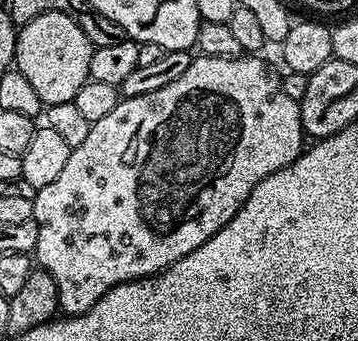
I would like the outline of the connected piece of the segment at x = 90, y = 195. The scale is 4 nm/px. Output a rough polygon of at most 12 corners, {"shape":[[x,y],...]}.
{"shape":[[263,57],[123,97],[35,192],[59,311],[193,253],[305,150]]}

